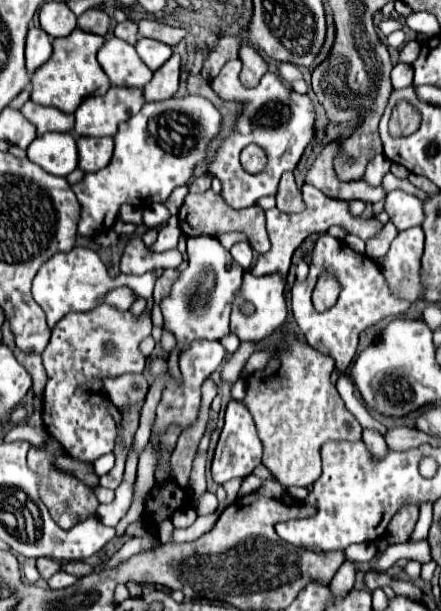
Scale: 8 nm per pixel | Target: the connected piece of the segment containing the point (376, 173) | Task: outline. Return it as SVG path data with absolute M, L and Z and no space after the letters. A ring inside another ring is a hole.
M376 155L368 167L366 167L366 173L364 173L364 179L368 179L370 185L380 185L382 183L382 177L390 171L390 161L384 157L384 155Z

